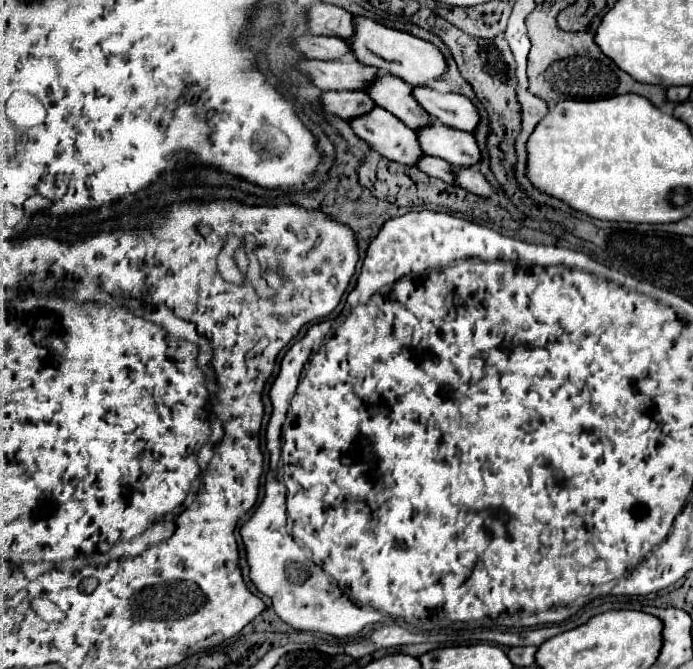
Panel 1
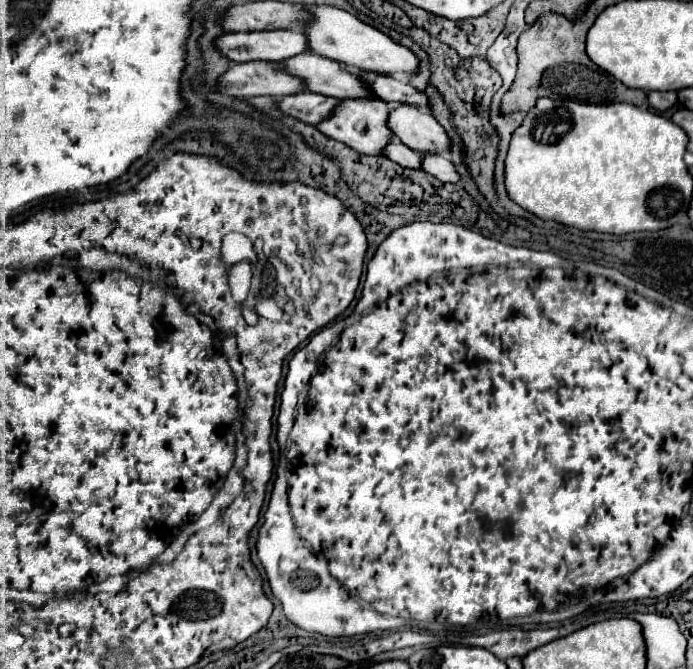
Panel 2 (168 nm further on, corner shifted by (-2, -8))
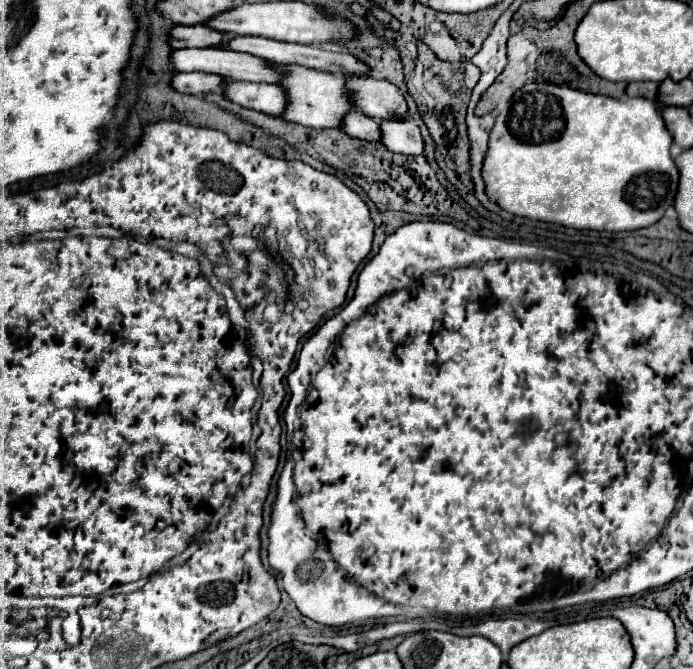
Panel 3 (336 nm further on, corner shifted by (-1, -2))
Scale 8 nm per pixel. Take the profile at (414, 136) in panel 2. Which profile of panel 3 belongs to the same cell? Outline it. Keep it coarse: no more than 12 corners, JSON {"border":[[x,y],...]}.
{"border":[[372,76],[346,78],[356,106],[370,118],[408,116],[402,92]]}

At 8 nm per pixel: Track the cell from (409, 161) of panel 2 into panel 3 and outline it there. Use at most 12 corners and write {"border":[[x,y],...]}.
{"border":[[352,110],[344,118],[348,136],[380,142],[380,122]]}

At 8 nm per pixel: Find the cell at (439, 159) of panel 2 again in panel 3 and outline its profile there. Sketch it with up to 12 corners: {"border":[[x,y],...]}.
{"border":[[414,120],[382,122],[382,144],[398,154],[424,156]]}

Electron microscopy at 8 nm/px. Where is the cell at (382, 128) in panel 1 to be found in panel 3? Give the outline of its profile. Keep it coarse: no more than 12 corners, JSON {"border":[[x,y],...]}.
{"border":[[290,64],[284,120],[342,130],[344,76]]}

